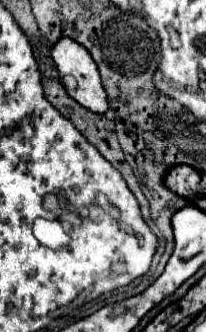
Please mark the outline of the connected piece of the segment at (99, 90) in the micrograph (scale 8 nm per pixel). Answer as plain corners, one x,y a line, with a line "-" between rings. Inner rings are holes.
64,37
52,47
52,59
62,77
72,75
78,81
78,89
72,91
70,97
94,113
108,111
108,95
102,87
100,73
94,65
94,59
90,53
86,53
86,49
82,49
82,45

